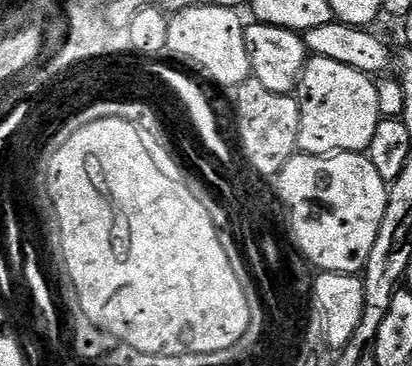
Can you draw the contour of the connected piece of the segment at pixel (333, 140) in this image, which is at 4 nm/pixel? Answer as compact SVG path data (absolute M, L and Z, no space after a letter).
M312 56L300 75L298 99L300 101L300 129L298 130L298 148L309 156L330 156L338 152L363 153L374 138L374 130L378 130L381 122L378 106L377 81L369 73L359 72L350 66L342 66L342 62L334 62L334 58Z

